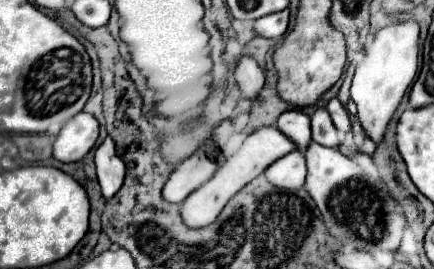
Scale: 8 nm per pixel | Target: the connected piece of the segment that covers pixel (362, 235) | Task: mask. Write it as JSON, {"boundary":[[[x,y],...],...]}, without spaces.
{"boundary":[[[310,142],[304,156],[308,164],[306,192],[322,212],[328,232],[342,244],[348,244],[360,252],[398,252],[402,234],[406,230],[406,216],[386,184],[378,176],[368,174],[356,160],[344,156],[336,148]]]}

